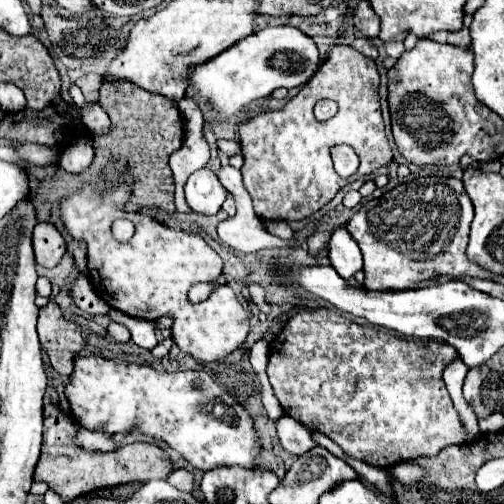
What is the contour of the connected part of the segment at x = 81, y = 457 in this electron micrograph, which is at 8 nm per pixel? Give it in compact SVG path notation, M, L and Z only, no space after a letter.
M49 404L45 410L45 426L43 426L43 450L39 464L35 468L35 482L47 482L53 492L57 492L63 502L71 502L73 498L87 494L97 488L109 488L119 484L131 484L131 482L147 482L147 480L163 480L171 474L173 464L165 450L161 450L155 444L149 442L133 442L117 450L117 454L111 452L85 452L83 448L77 448L73 438L79 430L79 424L73 416L61 412L61 408Z

